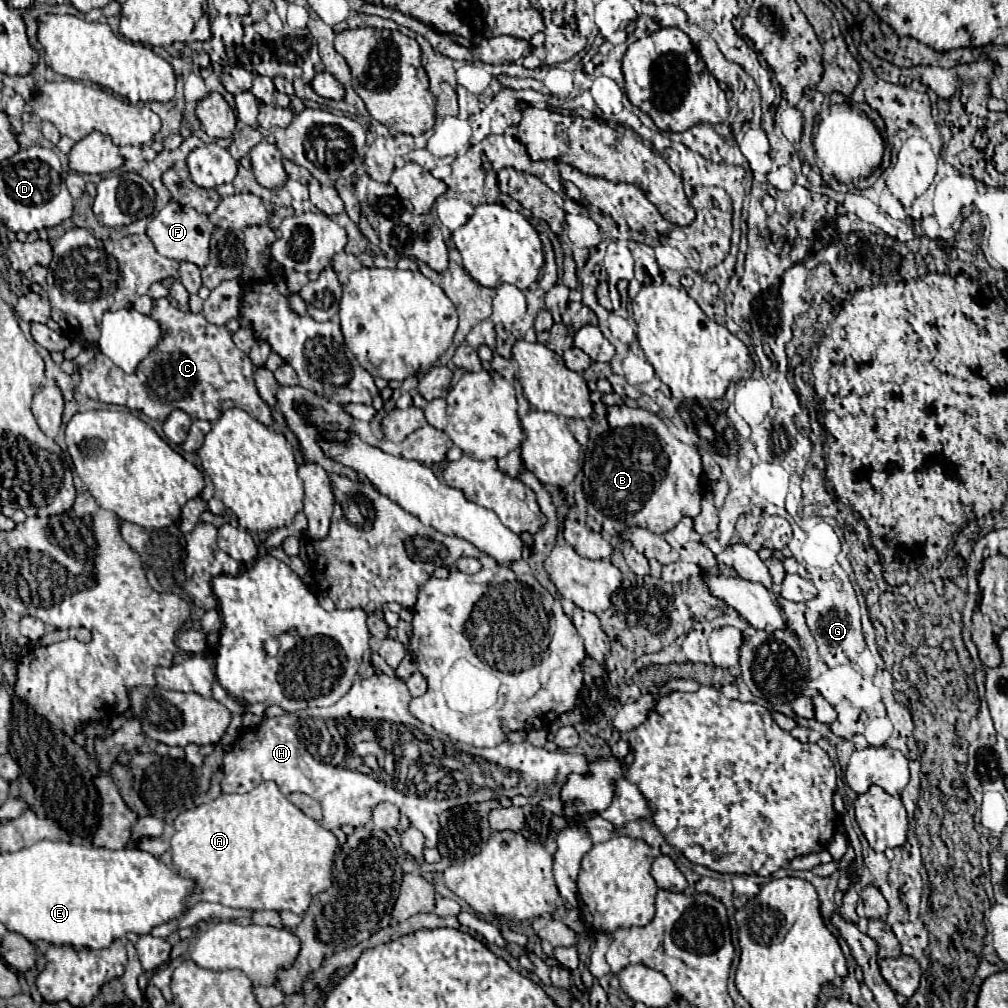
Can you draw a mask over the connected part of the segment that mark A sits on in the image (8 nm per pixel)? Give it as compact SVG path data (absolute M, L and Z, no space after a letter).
M261 782L247 794L221 794L209 804L181 812L175 822L175 834L171 838L173 864L185 878L199 882L201 890L197 896L189 898L187 908L205 900L219 902L231 908L243 910L275 910L275 912L295 912L303 914L313 896L325 892L331 886L331 868L337 848L337 838L317 824L313 818L305 816L297 806L293 806L277 788L275 782Z

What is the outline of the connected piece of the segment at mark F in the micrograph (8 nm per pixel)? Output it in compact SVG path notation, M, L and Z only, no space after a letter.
M171 200L163 210L159 210L151 222L147 224L147 236L151 238L151 242L155 244L157 252L165 258L173 258L177 262L185 260L185 262L193 262L199 268L207 266L207 258L209 258L209 236L211 236L213 224L209 222L207 216L195 212L193 208L187 210L183 208L179 202Z

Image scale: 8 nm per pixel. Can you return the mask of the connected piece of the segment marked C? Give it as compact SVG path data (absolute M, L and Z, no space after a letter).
M167 298L153 300L151 316L163 326L163 332L165 332L163 342L159 344L159 350L155 350L155 354L149 354L139 364L139 370L135 374L125 374L107 356L97 354L93 358L93 362L89 362L85 368L79 368L79 374L81 374L79 392L85 390L85 394L89 398L101 400L105 404L117 404L117 406L127 406L129 410L139 410L153 420L165 420L171 410L179 408L179 410L185 410L187 414L191 414L191 418L215 422L223 414L223 410L237 406L237 408L245 410L247 414L251 414L261 424L265 424L265 426L273 424L271 408L267 406L267 402L263 402L263 398L259 398L259 392L255 388L253 364L251 364L249 356L233 344L231 334L227 332L225 326L215 326L215 324L207 322L203 318L203 314L177 310L177 306L173 306Z

